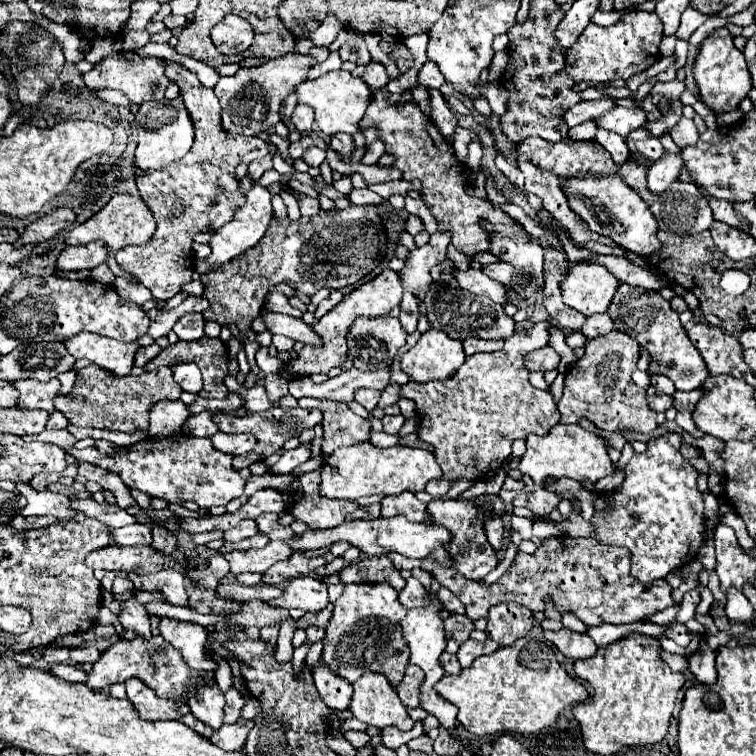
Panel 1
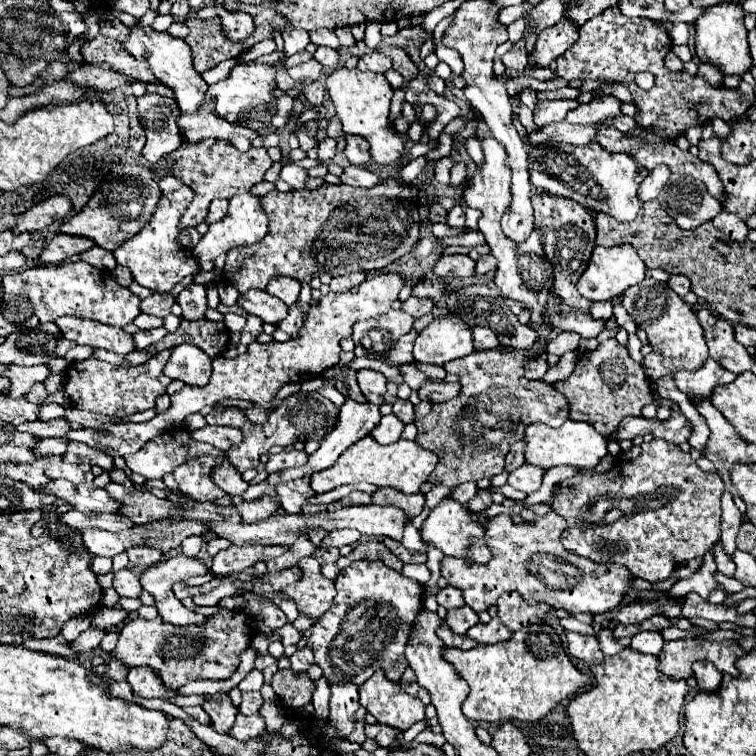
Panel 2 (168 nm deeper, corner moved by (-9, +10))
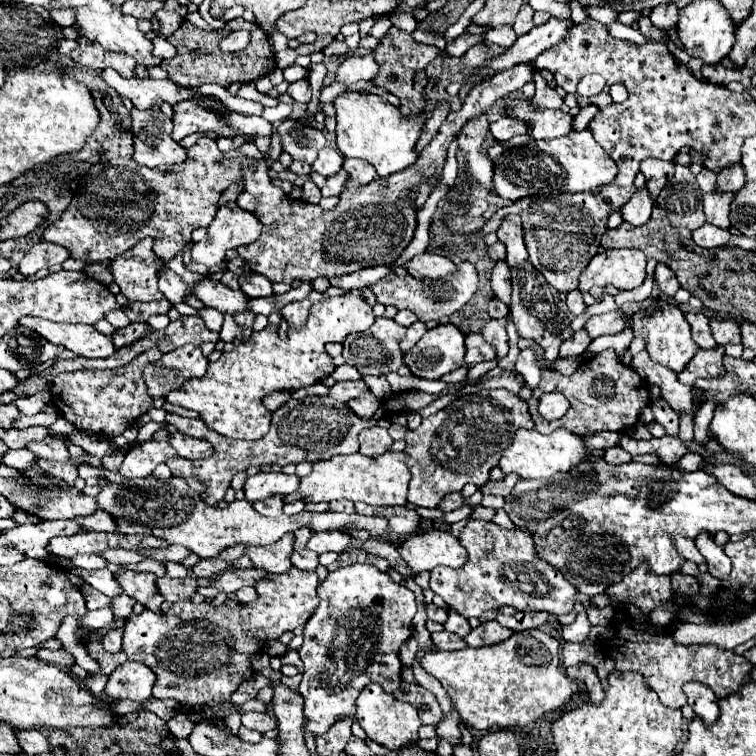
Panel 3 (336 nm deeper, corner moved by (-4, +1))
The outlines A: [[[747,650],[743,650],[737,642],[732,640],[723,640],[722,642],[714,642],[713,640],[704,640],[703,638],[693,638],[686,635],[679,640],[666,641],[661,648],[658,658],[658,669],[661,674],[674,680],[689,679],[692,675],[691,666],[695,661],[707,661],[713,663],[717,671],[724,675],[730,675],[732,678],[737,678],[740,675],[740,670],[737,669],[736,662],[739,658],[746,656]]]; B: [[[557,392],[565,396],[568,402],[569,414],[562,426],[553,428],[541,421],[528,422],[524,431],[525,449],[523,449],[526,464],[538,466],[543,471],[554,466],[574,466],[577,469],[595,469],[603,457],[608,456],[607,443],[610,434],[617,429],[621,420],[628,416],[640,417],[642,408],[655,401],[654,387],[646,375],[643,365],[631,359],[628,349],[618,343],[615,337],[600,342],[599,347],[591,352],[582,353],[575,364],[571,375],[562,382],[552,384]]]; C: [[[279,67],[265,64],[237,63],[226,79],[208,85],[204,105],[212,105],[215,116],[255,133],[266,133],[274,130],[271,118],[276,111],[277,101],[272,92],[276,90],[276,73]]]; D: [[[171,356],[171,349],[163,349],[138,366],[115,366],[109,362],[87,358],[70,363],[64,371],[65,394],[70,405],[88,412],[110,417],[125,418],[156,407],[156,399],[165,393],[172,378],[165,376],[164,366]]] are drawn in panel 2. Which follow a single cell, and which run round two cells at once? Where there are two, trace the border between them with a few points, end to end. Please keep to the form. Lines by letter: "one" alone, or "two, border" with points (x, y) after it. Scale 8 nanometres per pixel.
A: one
B: two, border (568, 419), (588, 422), (602, 435), (607, 437)
C: one
D: one

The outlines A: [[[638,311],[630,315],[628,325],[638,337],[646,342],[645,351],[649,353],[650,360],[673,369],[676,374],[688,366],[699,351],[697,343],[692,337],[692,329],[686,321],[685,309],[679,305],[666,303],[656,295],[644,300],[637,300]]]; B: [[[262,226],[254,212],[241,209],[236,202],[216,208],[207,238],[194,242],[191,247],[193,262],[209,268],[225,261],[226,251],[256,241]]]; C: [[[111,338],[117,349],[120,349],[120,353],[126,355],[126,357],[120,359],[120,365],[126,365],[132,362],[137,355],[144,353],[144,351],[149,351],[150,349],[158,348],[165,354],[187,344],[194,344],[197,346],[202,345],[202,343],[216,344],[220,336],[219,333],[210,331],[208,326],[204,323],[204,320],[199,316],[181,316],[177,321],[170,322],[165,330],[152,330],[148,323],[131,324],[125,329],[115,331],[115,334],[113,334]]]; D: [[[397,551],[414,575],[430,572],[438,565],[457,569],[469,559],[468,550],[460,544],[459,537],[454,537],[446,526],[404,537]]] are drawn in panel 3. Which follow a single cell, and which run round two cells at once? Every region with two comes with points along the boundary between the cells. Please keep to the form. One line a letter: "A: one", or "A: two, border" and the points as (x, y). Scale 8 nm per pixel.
A: one
B: one
C: two, border (151, 329), (147, 336), (120, 349)
D: one

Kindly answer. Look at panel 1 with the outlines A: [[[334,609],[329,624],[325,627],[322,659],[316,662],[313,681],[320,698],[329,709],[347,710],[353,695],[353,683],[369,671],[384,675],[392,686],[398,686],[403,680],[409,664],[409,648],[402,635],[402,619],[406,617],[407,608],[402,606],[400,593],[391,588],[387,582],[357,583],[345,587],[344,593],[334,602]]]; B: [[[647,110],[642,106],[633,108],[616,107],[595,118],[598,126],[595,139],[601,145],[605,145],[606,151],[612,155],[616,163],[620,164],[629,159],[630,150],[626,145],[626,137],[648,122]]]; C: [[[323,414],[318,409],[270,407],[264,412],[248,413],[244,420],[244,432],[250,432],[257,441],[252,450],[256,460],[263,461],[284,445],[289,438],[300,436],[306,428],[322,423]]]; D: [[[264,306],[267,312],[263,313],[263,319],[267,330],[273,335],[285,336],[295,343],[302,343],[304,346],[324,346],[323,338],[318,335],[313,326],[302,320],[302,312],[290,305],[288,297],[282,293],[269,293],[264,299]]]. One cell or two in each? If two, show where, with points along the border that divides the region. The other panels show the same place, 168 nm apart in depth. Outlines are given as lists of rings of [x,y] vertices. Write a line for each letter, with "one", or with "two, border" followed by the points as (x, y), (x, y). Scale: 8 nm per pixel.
A: two, border (322, 659), (329, 668), (352, 683)
B: two, border (598, 128), (612, 130), (624, 139)
C: one
D: two, border (268, 311), (287, 313), (300, 317)

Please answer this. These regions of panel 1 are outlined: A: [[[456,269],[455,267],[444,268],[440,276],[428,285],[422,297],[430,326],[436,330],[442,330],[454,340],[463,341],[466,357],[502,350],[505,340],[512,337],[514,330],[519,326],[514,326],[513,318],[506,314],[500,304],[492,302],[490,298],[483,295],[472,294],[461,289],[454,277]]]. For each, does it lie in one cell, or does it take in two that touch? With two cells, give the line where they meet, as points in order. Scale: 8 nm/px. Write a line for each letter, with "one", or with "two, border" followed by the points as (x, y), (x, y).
A: two, border (462, 340), (470, 336), (486, 339), (502, 338), (504, 340)

